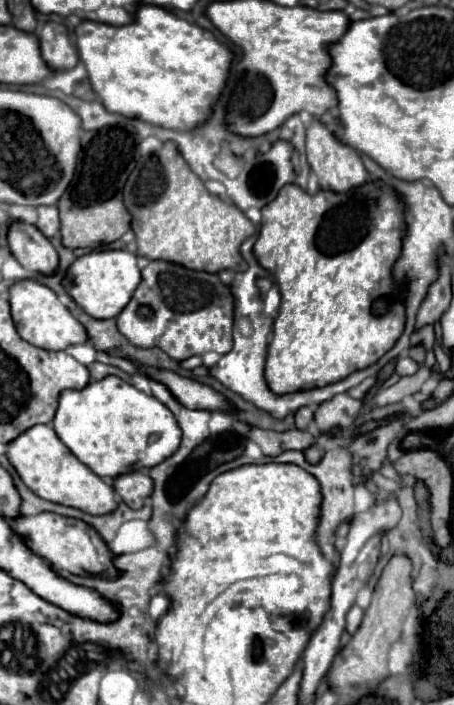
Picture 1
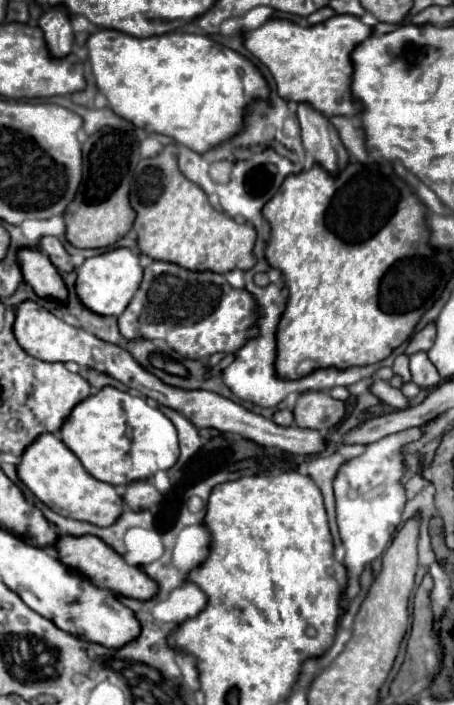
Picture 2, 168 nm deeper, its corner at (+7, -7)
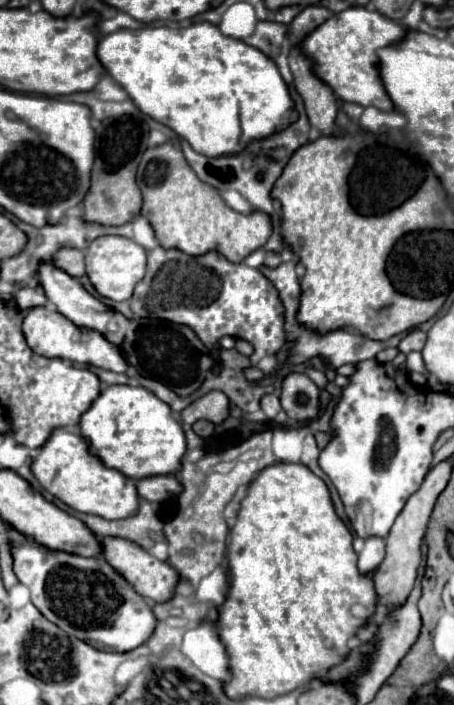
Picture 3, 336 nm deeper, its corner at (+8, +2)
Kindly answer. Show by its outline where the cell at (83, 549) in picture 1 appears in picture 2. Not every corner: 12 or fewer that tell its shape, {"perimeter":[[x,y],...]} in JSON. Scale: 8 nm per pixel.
{"perimeter":[[94,535],[56,543],[60,561],[116,595],[148,601],[158,583]]}

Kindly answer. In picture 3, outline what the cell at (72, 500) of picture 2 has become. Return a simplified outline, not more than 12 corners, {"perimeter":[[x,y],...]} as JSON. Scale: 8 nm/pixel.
{"perimeter":[[55,428],[31,472],[77,512],[119,520],[139,504],[135,480]]}

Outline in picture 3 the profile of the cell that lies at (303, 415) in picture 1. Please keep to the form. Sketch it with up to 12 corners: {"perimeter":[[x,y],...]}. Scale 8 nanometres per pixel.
{"perimeter":[[275,394],[261,398],[261,408],[269,420],[283,410]]}

